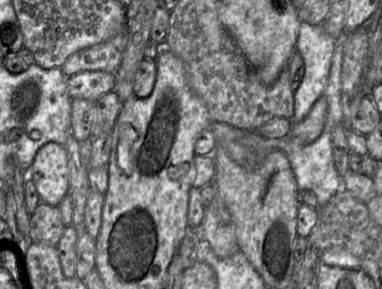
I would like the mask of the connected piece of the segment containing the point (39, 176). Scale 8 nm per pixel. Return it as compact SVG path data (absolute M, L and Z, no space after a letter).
M55 142L44 144L36 153L29 170L38 196L43 203L58 206L68 193L69 169L63 145Z

